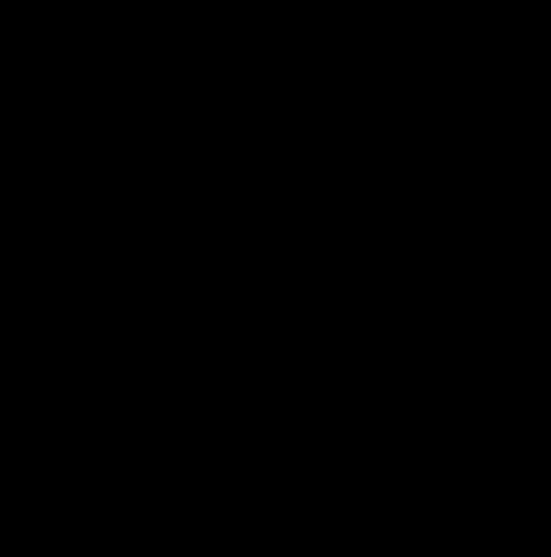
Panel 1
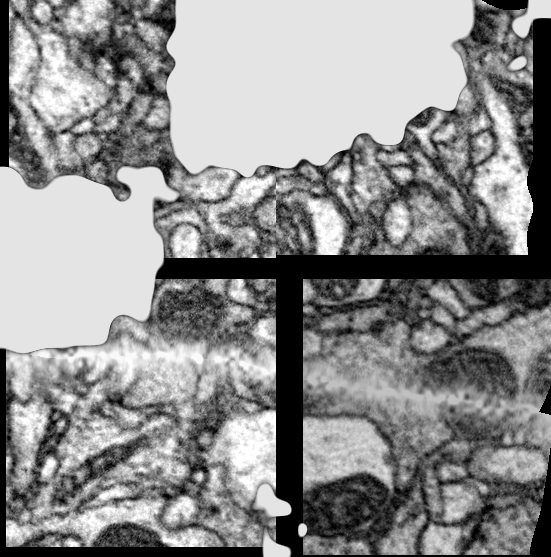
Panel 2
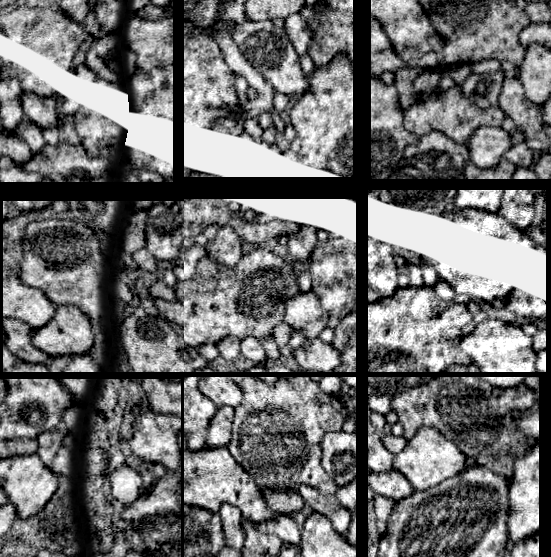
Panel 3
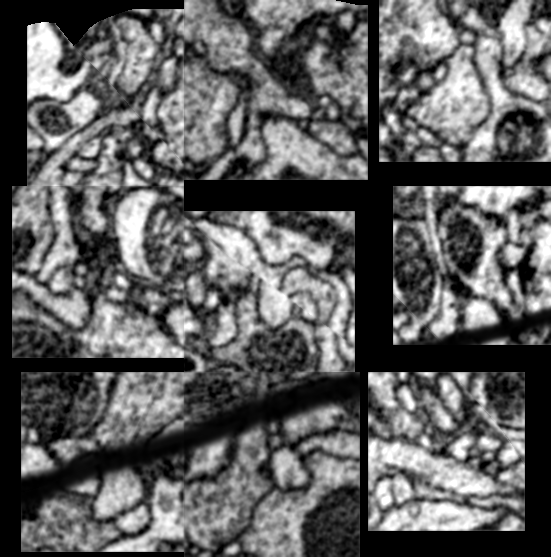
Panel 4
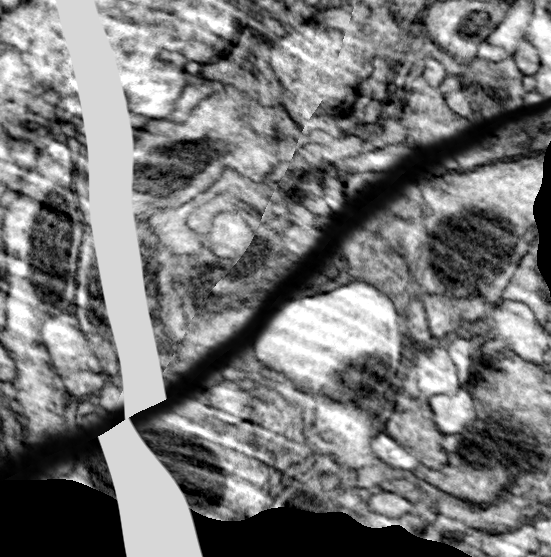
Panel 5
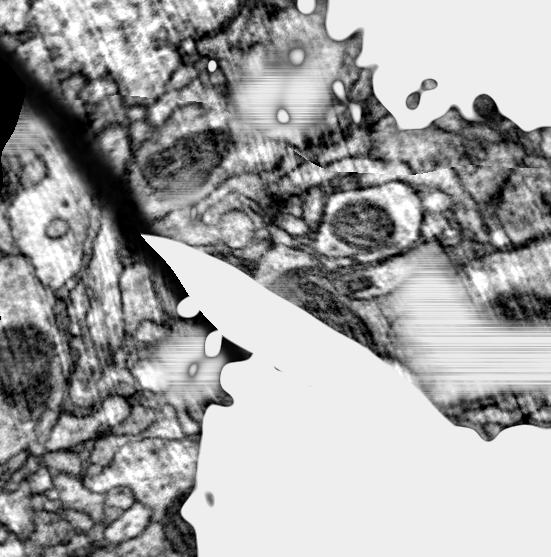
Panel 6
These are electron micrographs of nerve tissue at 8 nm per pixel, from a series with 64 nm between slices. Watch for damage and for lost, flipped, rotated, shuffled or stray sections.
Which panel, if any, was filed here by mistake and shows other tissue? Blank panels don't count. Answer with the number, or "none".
3

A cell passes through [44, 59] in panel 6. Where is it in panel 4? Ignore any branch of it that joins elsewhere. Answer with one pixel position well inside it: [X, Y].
[452, 109]

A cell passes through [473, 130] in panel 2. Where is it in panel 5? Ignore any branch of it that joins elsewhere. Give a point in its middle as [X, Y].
[502, 46]

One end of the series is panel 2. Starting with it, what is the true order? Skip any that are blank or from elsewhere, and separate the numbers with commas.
2, 4, 5, 6

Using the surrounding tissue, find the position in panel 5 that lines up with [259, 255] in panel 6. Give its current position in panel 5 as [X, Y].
[273, 232]

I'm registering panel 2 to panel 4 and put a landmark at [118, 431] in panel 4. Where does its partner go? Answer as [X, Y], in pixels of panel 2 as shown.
[423, 431]

